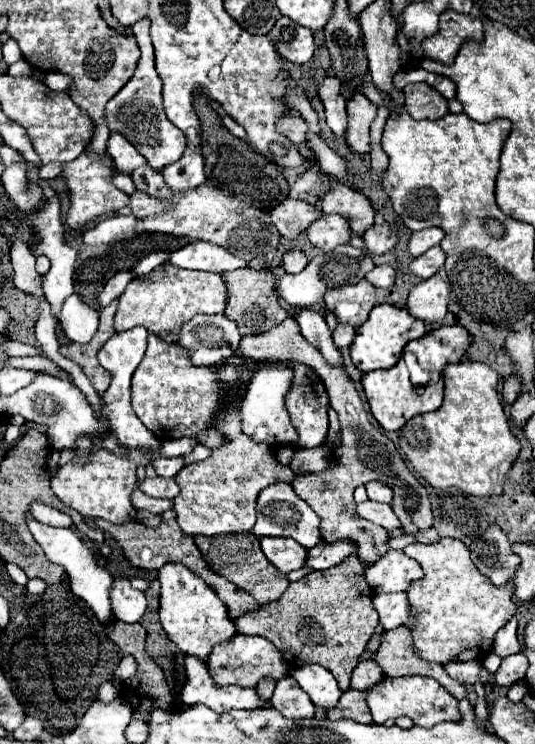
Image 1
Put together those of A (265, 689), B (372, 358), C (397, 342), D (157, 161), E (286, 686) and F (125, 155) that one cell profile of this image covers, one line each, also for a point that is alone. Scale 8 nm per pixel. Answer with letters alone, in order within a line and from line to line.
A
B C
D
E
F

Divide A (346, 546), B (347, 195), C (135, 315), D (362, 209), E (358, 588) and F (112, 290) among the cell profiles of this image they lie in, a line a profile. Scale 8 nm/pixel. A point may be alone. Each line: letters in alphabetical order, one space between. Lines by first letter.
A
B D
C
E
F

